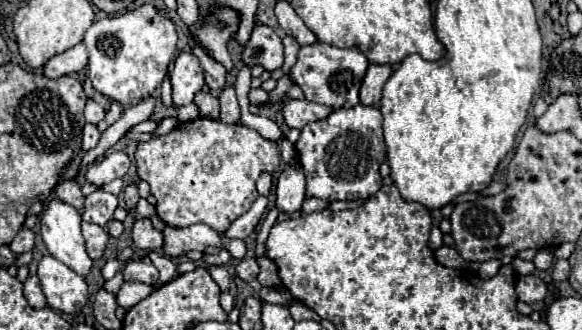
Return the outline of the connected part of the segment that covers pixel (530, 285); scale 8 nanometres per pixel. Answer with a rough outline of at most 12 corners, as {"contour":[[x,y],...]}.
{"contour":[[534,274],[518,276],[520,302],[544,300],[546,284]]}

